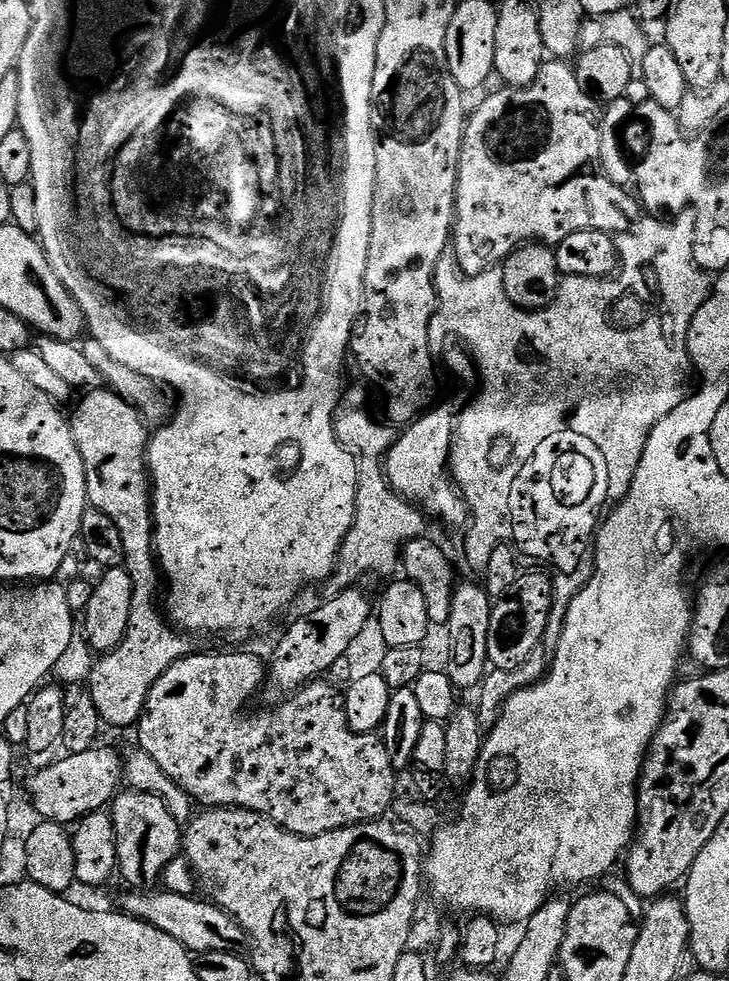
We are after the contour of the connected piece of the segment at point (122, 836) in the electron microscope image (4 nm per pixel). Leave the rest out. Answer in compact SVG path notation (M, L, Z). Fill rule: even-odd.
M124 790L111 801L110 815L112 830L116 835L118 872L126 879L132 880L140 876L148 876L151 874L152 868L156 874L163 873L167 864L181 855L182 828L170 816L162 799L152 796L150 793Z

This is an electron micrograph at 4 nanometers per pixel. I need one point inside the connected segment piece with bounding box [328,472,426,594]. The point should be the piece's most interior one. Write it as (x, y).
(383, 521)

